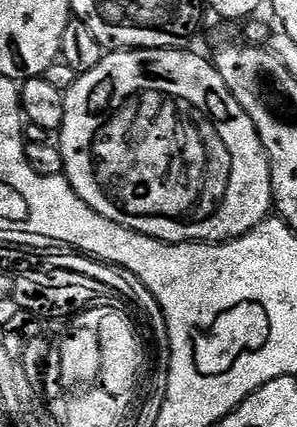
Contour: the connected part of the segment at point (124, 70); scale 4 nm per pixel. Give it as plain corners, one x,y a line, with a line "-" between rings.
117,49
109,52
90,71
77,76
74,87
64,94
64,118
58,131
58,148
64,160
63,176
74,187
74,191
98,215
118,223
122,227
132,229
147,237
159,241
167,241
169,245
185,243
219,243
232,241
236,237
246,235
258,223
268,220
274,209
272,199
272,168
268,162
268,153
262,147
262,139
246,111
230,95
226,83
222,83
222,75
218,75
215,64
196,53
188,53
183,49

